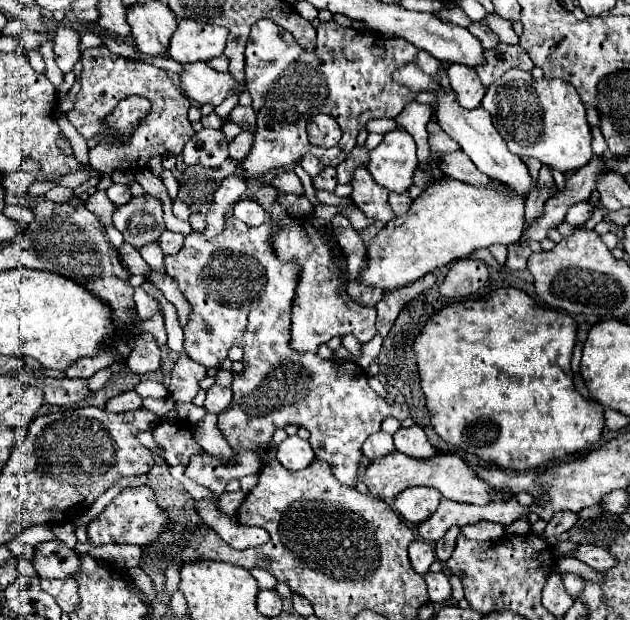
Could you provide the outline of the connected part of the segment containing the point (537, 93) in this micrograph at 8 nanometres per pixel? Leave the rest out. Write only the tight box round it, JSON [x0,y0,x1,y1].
[483,70,593,174]

